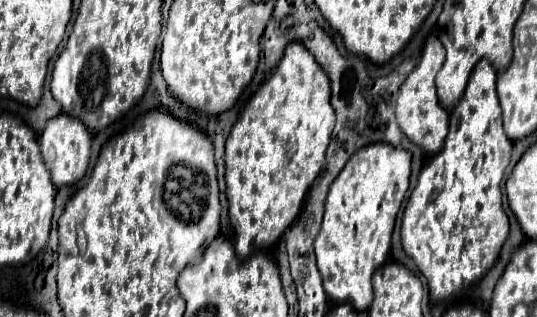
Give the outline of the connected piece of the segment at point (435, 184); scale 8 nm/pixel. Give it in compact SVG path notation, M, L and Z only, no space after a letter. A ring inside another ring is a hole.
M479 61L475 65L467 89L459 99L459 105L449 117L449 135L443 149L429 159L423 167L417 187L413 189L401 221L401 243L405 253L417 263L419 271L427 277L429 295L433 301L441 301L453 295L465 293L473 283L477 283L499 257L499 249L507 239L509 221L501 205L501 179L511 159L511 141L503 131L501 109L495 91L497 69Z

